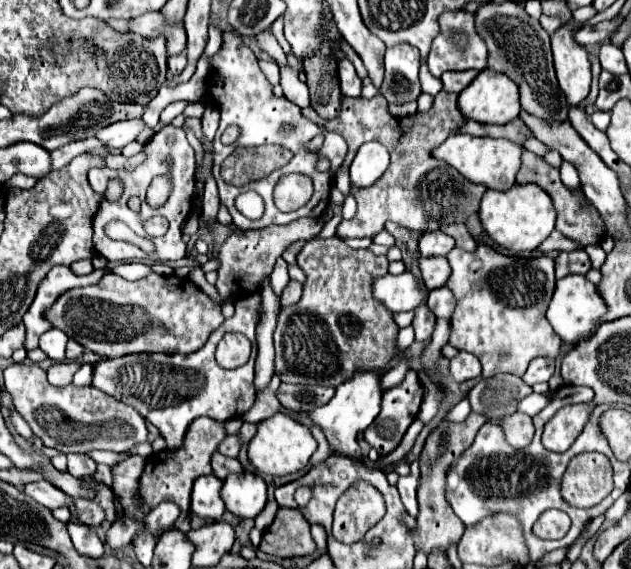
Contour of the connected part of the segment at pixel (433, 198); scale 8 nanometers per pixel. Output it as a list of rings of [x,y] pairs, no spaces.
[[[441,91],[435,97],[433,107],[427,113],[415,113],[411,117],[397,119],[389,115],[387,101],[383,95],[375,95],[373,99],[343,99],[341,115],[331,121],[321,121],[321,117],[311,107],[302,109],[303,115],[311,117],[315,123],[325,129],[337,131],[349,145],[349,153],[343,165],[351,165],[359,145],[365,141],[379,141],[391,153],[389,169],[377,179],[371,187],[353,191],[357,199],[357,213],[349,221],[341,221],[337,227],[337,235],[347,237],[375,237],[383,231],[385,221],[395,221],[413,231],[437,231],[441,225],[449,223],[465,223],[473,213],[479,211],[479,191],[477,187],[465,179],[453,167],[447,167],[443,161],[433,157],[433,151],[453,133],[457,123],[463,121],[463,115],[457,107],[457,95]]]

